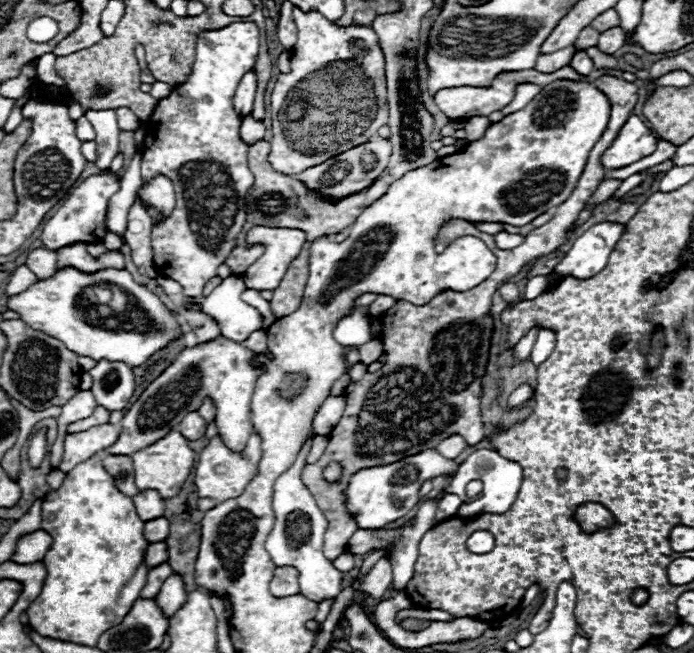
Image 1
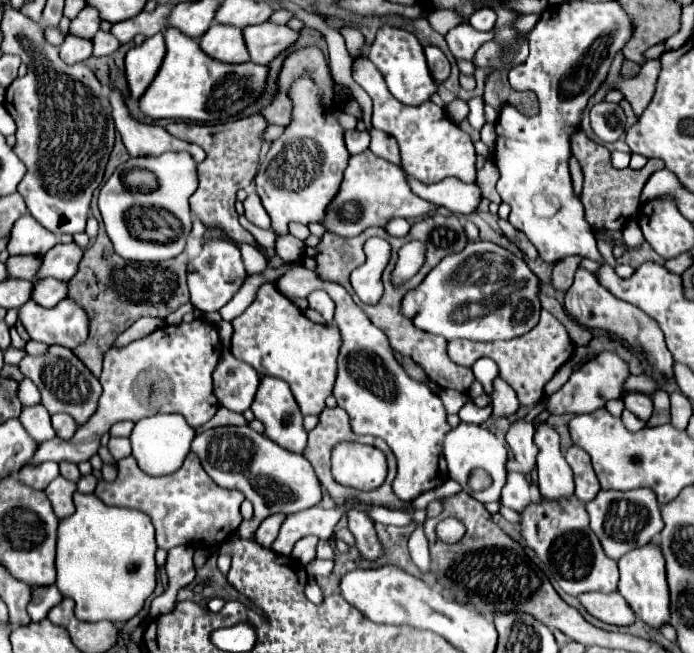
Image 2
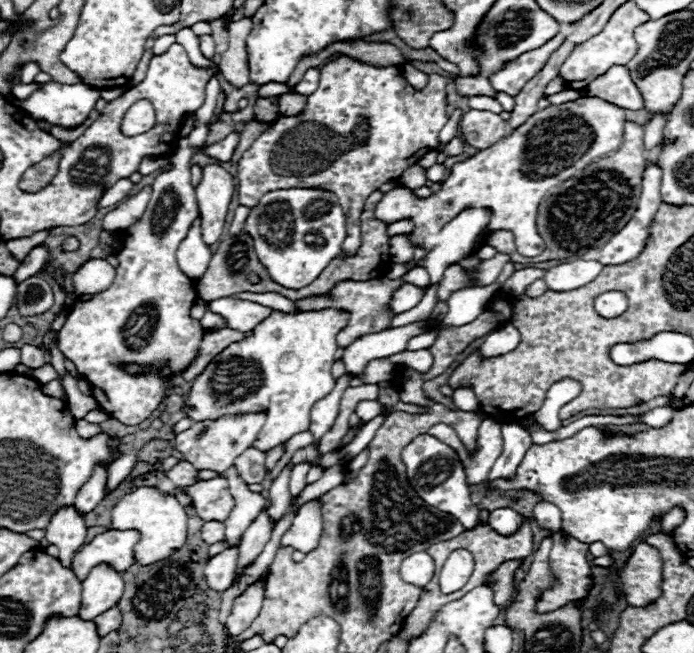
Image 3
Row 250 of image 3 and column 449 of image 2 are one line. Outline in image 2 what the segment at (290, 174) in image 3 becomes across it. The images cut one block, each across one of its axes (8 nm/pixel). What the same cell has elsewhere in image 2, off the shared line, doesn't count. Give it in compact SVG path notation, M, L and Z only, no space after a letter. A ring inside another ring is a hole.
M542 310L540 322L524 336L512 338L508 342L468 342L468 340L450 340L448 356L460 366L472 366L480 356L488 356L498 364L502 380L506 380L518 394L520 404L532 406L544 396L544 384L556 374L556 370L572 358L574 344L560 320L550 312ZM470 360L470 362L468 362Z

